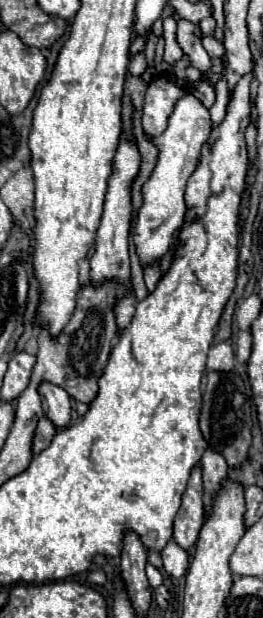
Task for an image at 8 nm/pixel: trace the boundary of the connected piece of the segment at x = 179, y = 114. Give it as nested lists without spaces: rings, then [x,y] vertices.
[[[185,93],[177,101],[163,135],[153,137],[144,133],[146,140],[157,145],[159,161],[149,181],[143,185],[143,205],[135,221],[135,247],[143,263],[159,261],[167,253],[167,249],[175,243],[173,233],[183,225],[185,217],[185,201],[183,201],[185,185],[197,167],[201,147],[209,139],[209,133],[211,133],[209,109],[191,93]]]

